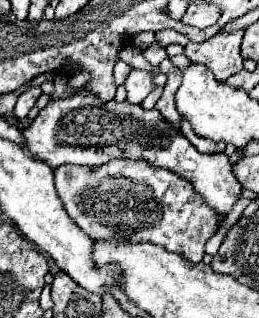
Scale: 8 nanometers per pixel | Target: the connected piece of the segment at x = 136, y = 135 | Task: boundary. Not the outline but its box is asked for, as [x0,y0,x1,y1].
[23,94,241,214]

